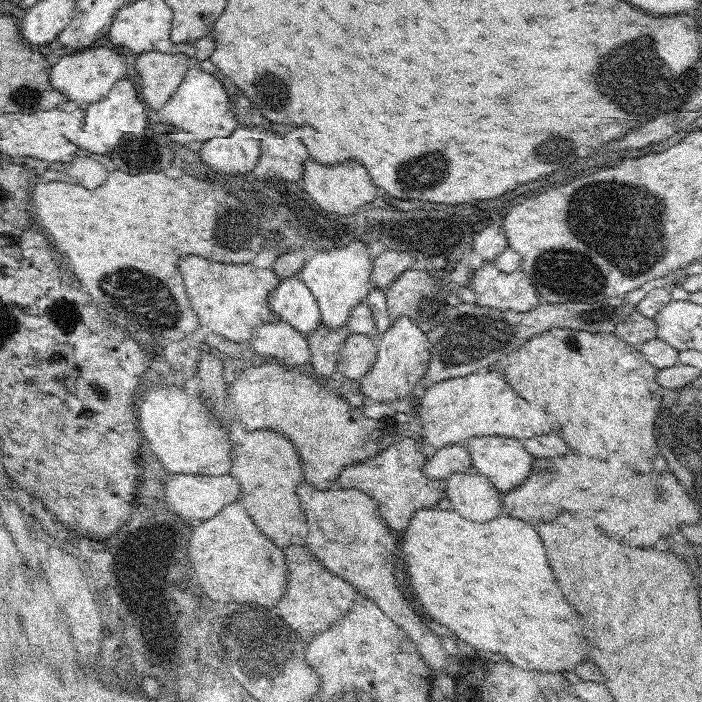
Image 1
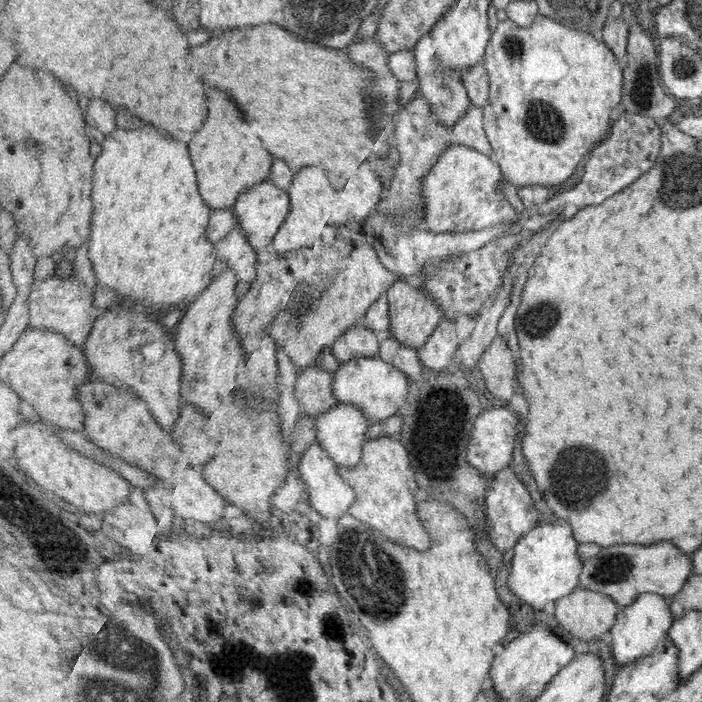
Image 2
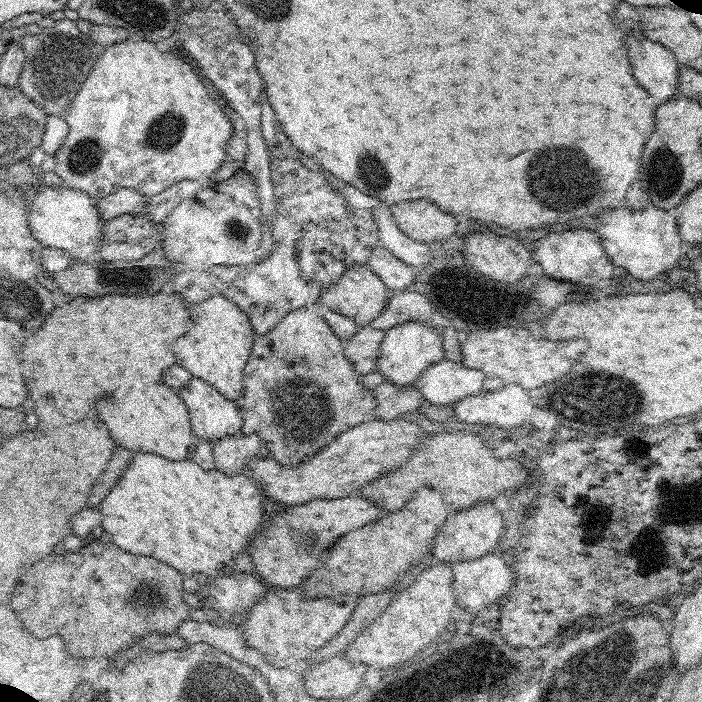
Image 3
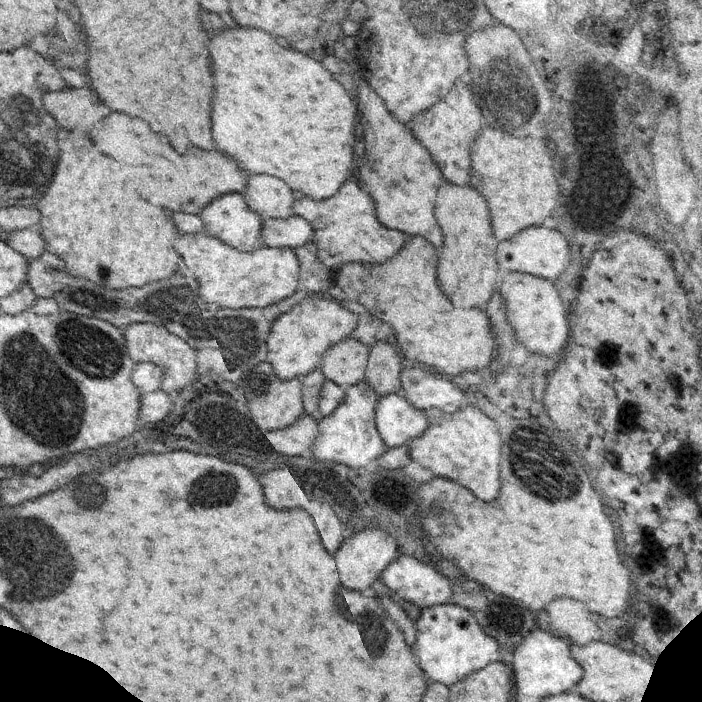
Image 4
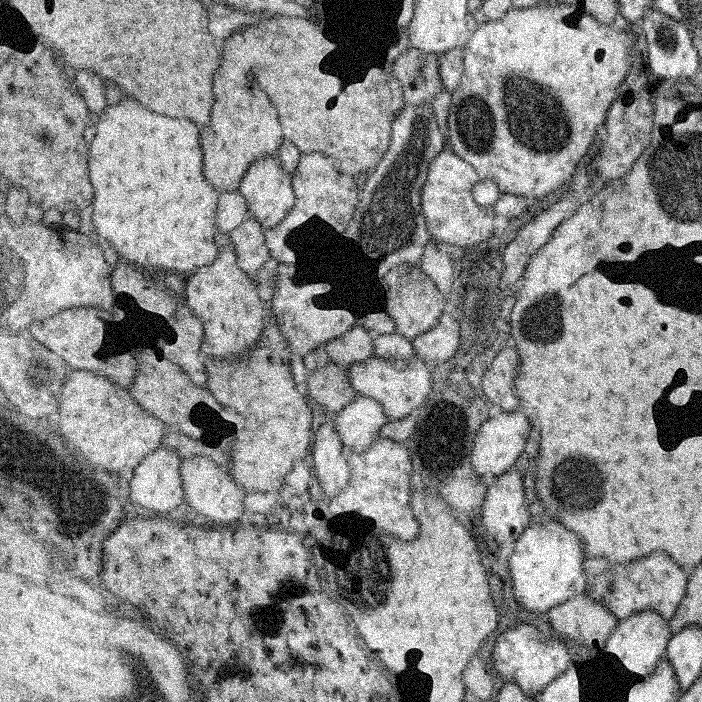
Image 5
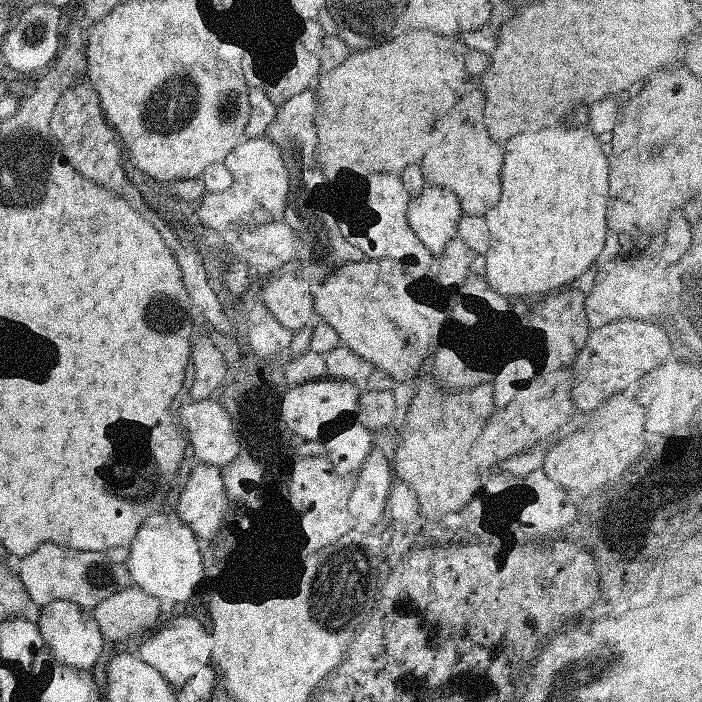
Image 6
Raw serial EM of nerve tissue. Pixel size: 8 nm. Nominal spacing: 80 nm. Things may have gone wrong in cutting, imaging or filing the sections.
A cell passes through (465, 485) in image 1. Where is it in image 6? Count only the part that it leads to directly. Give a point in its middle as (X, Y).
(470, 230)

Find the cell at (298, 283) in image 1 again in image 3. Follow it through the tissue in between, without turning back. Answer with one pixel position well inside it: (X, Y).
(445, 380)

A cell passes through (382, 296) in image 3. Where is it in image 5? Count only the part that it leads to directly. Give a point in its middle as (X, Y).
(415, 303)

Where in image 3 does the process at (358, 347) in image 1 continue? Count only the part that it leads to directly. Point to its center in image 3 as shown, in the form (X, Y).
(362, 348)

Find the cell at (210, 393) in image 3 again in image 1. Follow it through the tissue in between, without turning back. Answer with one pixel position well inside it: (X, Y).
(504, 460)

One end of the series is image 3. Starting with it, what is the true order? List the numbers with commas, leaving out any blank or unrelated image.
3, 2, 6, 5, 4, 1

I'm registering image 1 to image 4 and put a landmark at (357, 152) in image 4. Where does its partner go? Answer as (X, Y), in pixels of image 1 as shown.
(395, 558)

